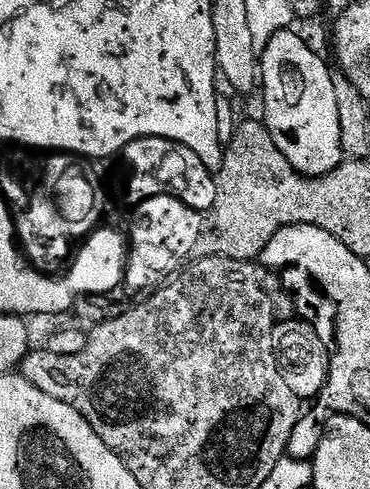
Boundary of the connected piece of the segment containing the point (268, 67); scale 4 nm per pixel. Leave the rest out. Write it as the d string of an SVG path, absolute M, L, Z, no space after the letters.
M287 29L276 33L268 45L260 51L260 92L266 106L264 122L276 149L302 175L327 175L344 162L340 145L340 113L336 113L336 89L330 67L294 32Z

